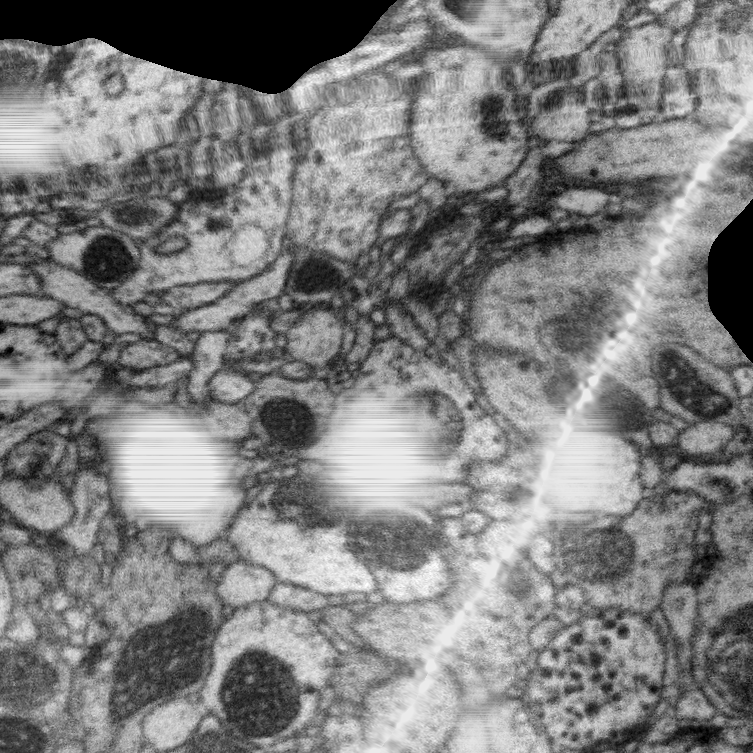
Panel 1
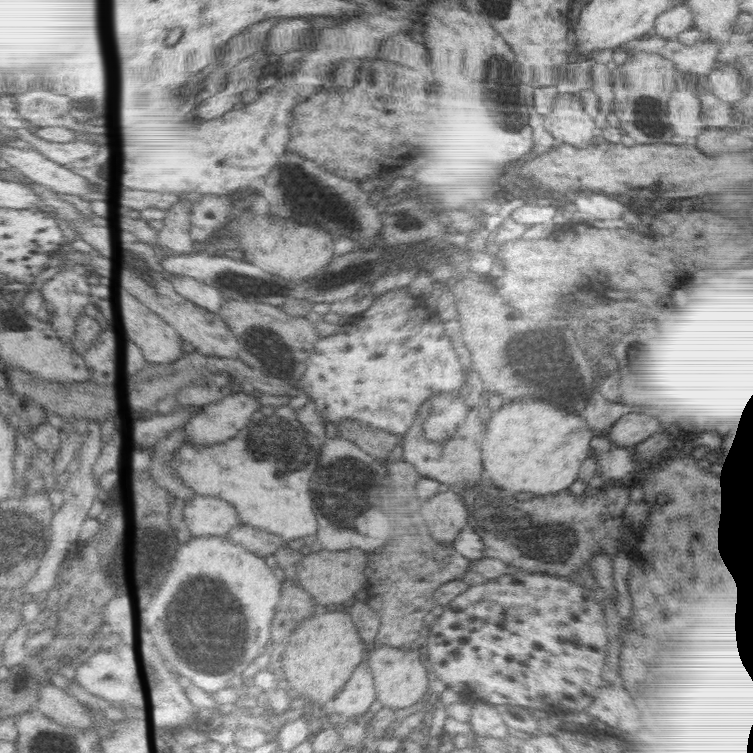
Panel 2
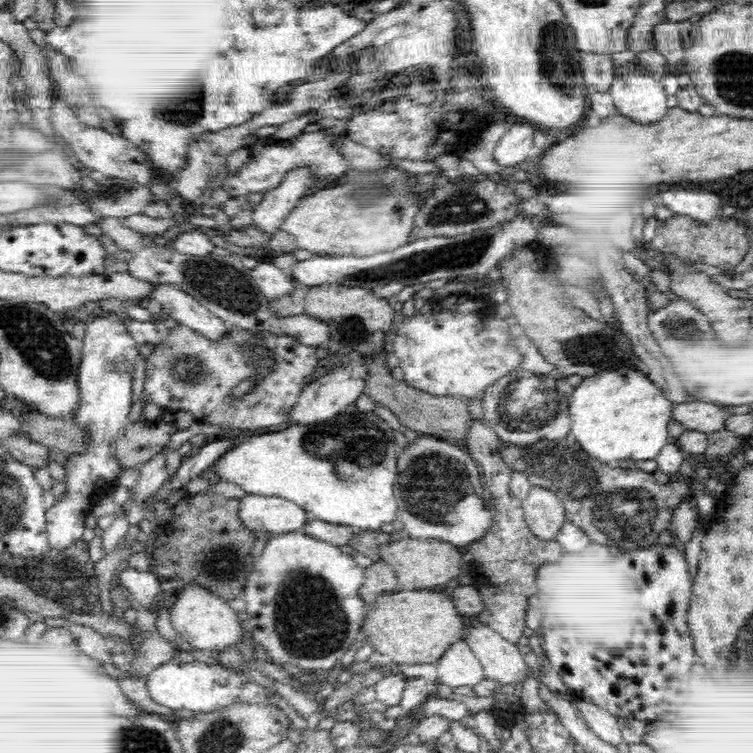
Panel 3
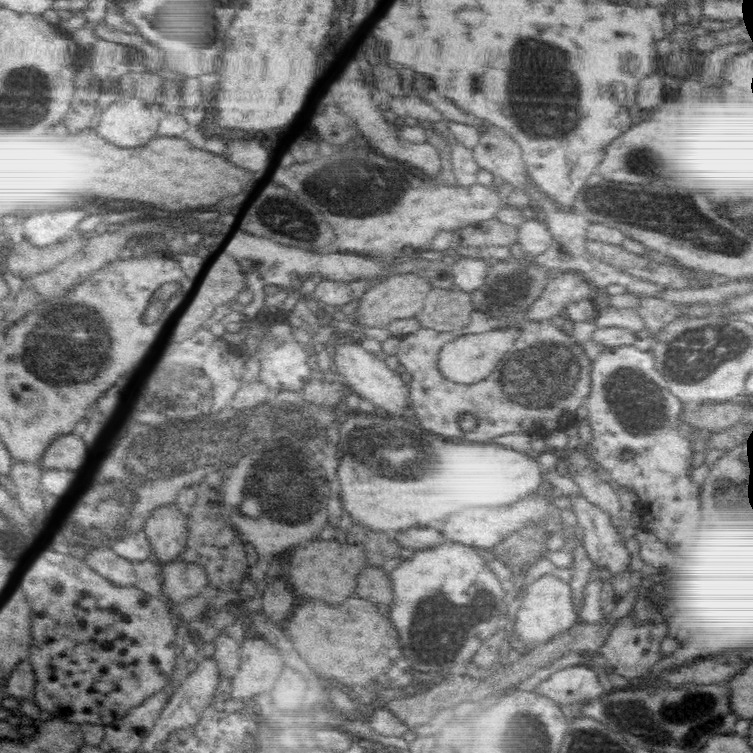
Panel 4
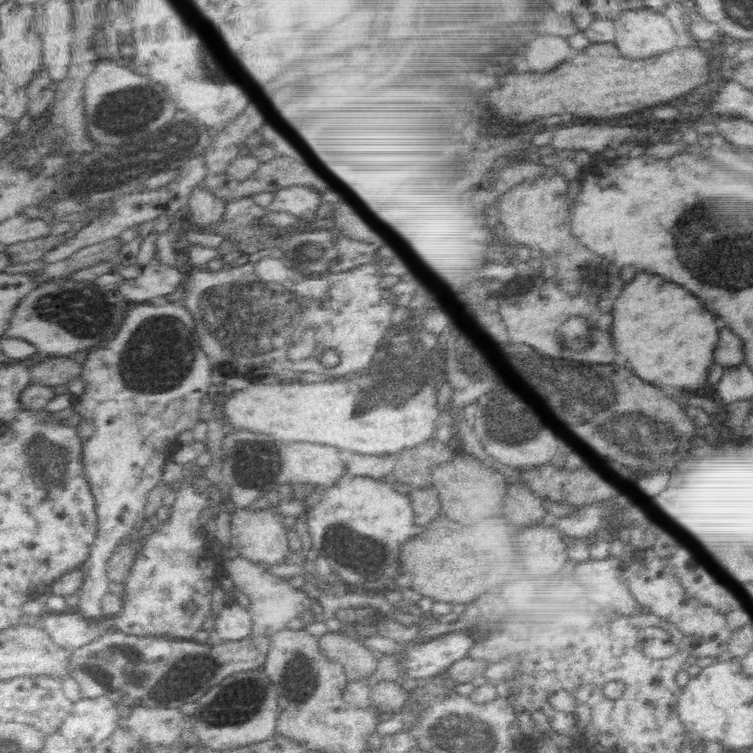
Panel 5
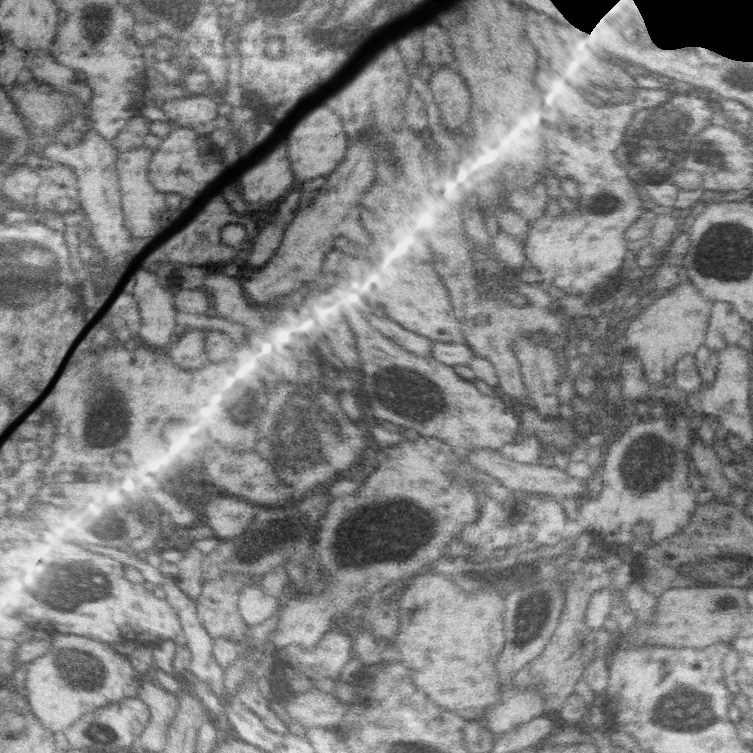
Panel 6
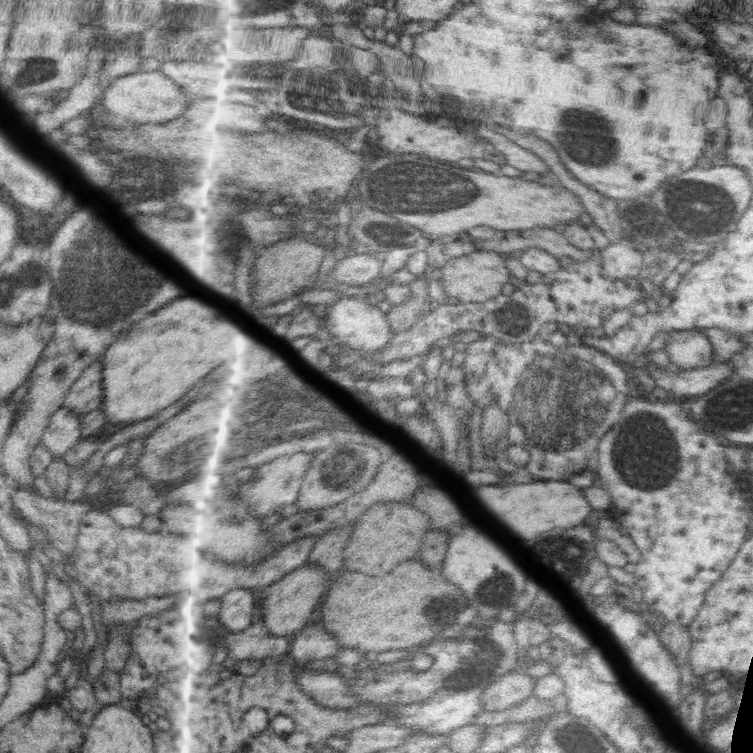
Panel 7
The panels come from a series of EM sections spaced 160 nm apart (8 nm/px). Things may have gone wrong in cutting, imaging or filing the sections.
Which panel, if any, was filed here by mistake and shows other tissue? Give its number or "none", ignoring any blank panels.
6

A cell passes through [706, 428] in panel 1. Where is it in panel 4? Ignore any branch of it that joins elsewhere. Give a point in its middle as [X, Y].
[67, 453]

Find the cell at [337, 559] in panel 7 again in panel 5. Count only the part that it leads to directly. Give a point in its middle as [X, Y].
[521, 507]

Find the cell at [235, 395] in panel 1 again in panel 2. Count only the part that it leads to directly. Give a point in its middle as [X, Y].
[204, 296]

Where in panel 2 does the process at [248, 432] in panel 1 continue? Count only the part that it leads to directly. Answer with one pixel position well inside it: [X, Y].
[133, 267]

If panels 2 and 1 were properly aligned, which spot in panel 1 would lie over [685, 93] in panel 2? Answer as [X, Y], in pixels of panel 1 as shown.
[685, 64]

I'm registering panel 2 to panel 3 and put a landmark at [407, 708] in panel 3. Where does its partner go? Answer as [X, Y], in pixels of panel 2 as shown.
[290, 739]

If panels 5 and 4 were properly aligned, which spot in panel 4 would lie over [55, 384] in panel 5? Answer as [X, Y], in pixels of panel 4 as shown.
[742, 424]

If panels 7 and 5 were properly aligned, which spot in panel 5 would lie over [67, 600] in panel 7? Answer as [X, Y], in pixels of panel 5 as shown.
[743, 563]

